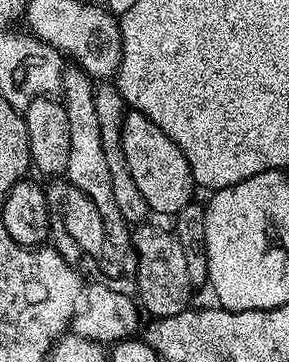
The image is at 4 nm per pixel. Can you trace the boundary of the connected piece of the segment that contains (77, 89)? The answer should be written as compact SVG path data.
M67 66L63 69L63 87L61 89L61 102L65 106L65 114L69 114L69 162L65 173L66 179L88 196L100 211L107 231L105 238L105 255L97 260L97 266L103 271L102 279L121 294L134 297L139 286L139 256L135 253L133 232L127 220L121 218L121 210L117 210L117 202L113 202L113 182L109 182L109 162L105 162L105 146L101 144L101 122L97 122L97 106L95 105L96 85L92 77L88 76L78 66Z

